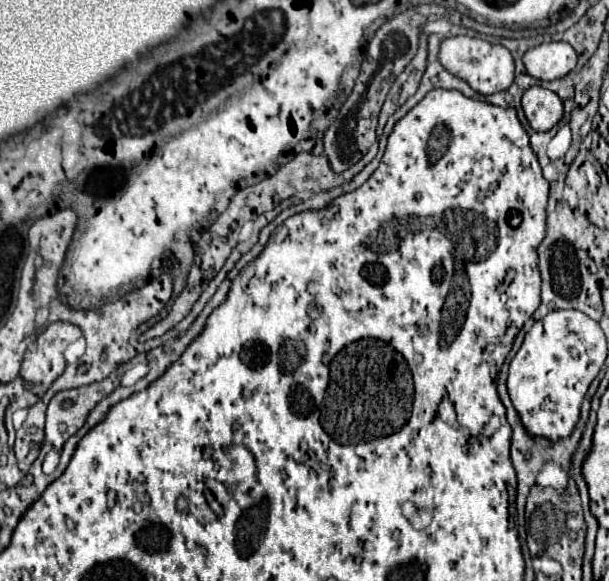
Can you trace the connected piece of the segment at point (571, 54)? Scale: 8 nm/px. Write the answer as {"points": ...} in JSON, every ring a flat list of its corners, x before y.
{"points":[[545,42,525,52,523,64,533,78,557,80,575,68,577,52,567,42]]}

